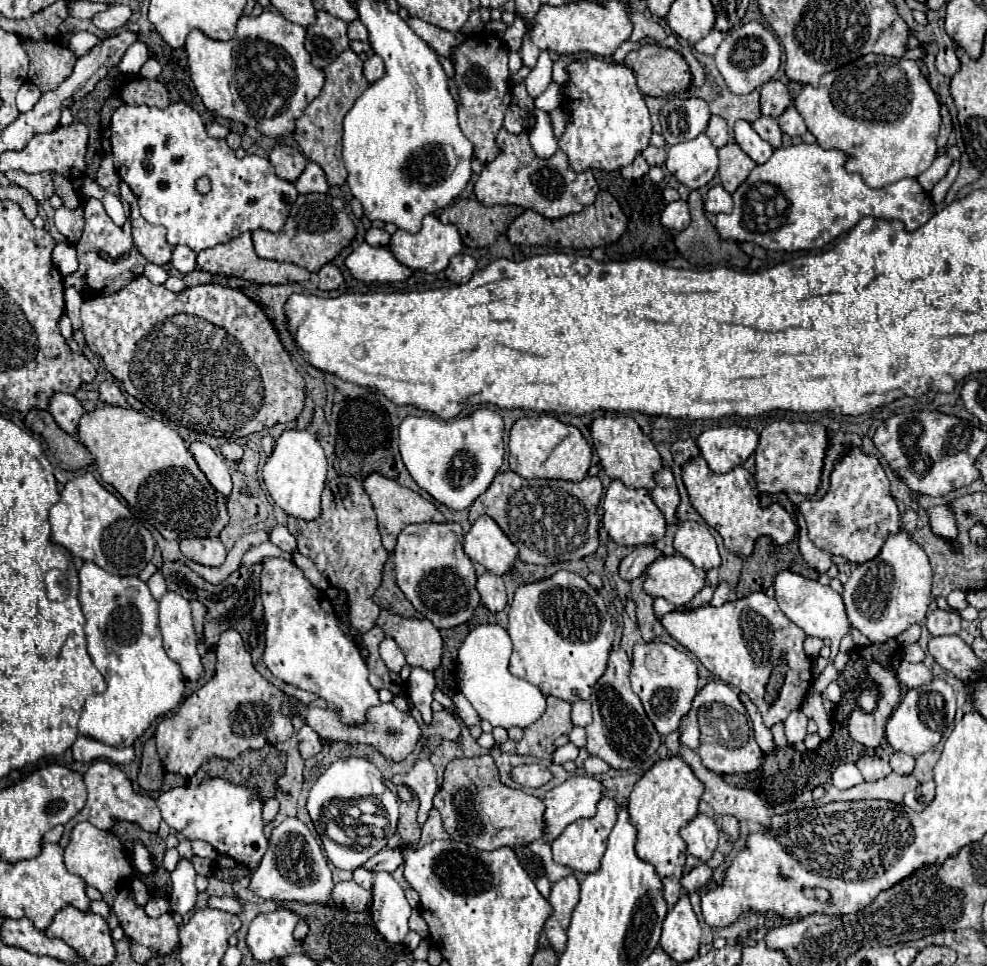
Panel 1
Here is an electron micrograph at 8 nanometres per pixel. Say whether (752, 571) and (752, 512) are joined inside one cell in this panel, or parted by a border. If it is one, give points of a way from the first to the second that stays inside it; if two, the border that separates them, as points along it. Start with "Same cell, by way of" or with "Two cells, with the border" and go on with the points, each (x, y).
Two cells, with the border (745, 559), (753, 553), (755, 542), (761, 536), (771, 537), (772, 541), (775, 541), (778, 545), (788, 544), (792, 539), (797, 538)

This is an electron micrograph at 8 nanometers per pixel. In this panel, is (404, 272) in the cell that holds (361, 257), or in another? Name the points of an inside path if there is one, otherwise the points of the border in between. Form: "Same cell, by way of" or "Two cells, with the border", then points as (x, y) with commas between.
Same cell, by way of (369, 260)

